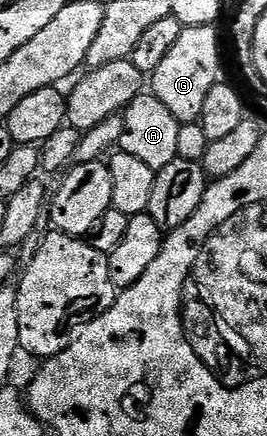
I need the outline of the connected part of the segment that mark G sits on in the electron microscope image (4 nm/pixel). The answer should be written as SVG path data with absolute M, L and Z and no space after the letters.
M213 26L198 28L182 27L179 42L167 53L167 58L159 62L159 66L151 74L151 92L175 114L182 124L192 124L200 117L203 102L211 86L219 83L217 76L221 72L221 44L217 41L218 29Z

